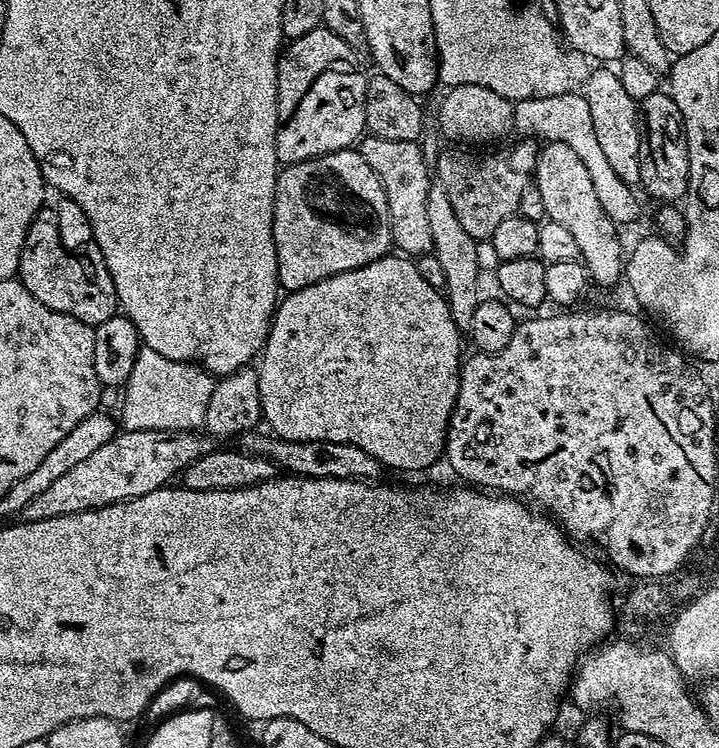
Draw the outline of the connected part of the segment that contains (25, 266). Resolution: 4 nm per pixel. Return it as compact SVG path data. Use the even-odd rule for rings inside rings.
M51 206L41 208L34 222L30 222L30 230L26 230L18 279L42 306L50 306L50 310L70 314L87 324L95 326L117 315L118 301L110 274L99 263L91 264L64 249L60 241L60 216Z

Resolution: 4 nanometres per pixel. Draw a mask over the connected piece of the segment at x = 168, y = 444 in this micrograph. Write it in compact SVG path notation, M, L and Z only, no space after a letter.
M162 430L121 431L106 446L98 446L83 462L62 474L34 502L21 508L18 516L23 523L42 522L66 514L78 514L123 500L142 498L154 490L165 487L181 475L198 458L214 451L213 437L203 431L163 432Z

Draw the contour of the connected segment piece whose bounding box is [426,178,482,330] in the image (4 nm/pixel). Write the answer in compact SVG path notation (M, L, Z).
M433 179L428 191L426 212L430 218L430 234L432 247L438 262L442 262L442 274L446 274L443 291L446 293L448 308L456 327L467 330L470 320L474 318L474 310L480 305L480 252L478 242L466 230L462 230L462 222L458 222L458 214L454 214L454 206L450 206L450 198L446 198L446 190L440 179Z

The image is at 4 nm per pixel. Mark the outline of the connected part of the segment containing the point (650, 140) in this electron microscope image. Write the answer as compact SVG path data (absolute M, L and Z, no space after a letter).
M658 90L650 94L650 98L639 101L638 107L642 117L640 142L642 188L658 200L657 202L683 201L688 194L690 154L682 110L678 110L678 102L674 102L674 98L664 90Z

